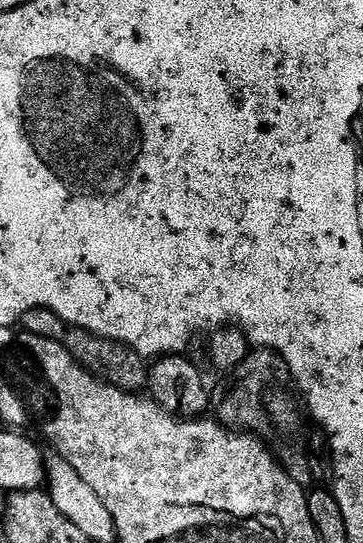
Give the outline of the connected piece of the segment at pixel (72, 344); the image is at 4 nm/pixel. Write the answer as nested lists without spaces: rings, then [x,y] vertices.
[[[36,308],[23,314],[20,327],[24,334],[35,334],[39,338],[51,338],[51,342],[59,342],[91,375],[99,377],[105,383],[115,386],[124,392],[141,394],[149,387],[149,369],[146,357],[140,356],[133,348],[108,340],[102,336],[91,334],[82,328],[71,328],[59,314],[46,308]]]

